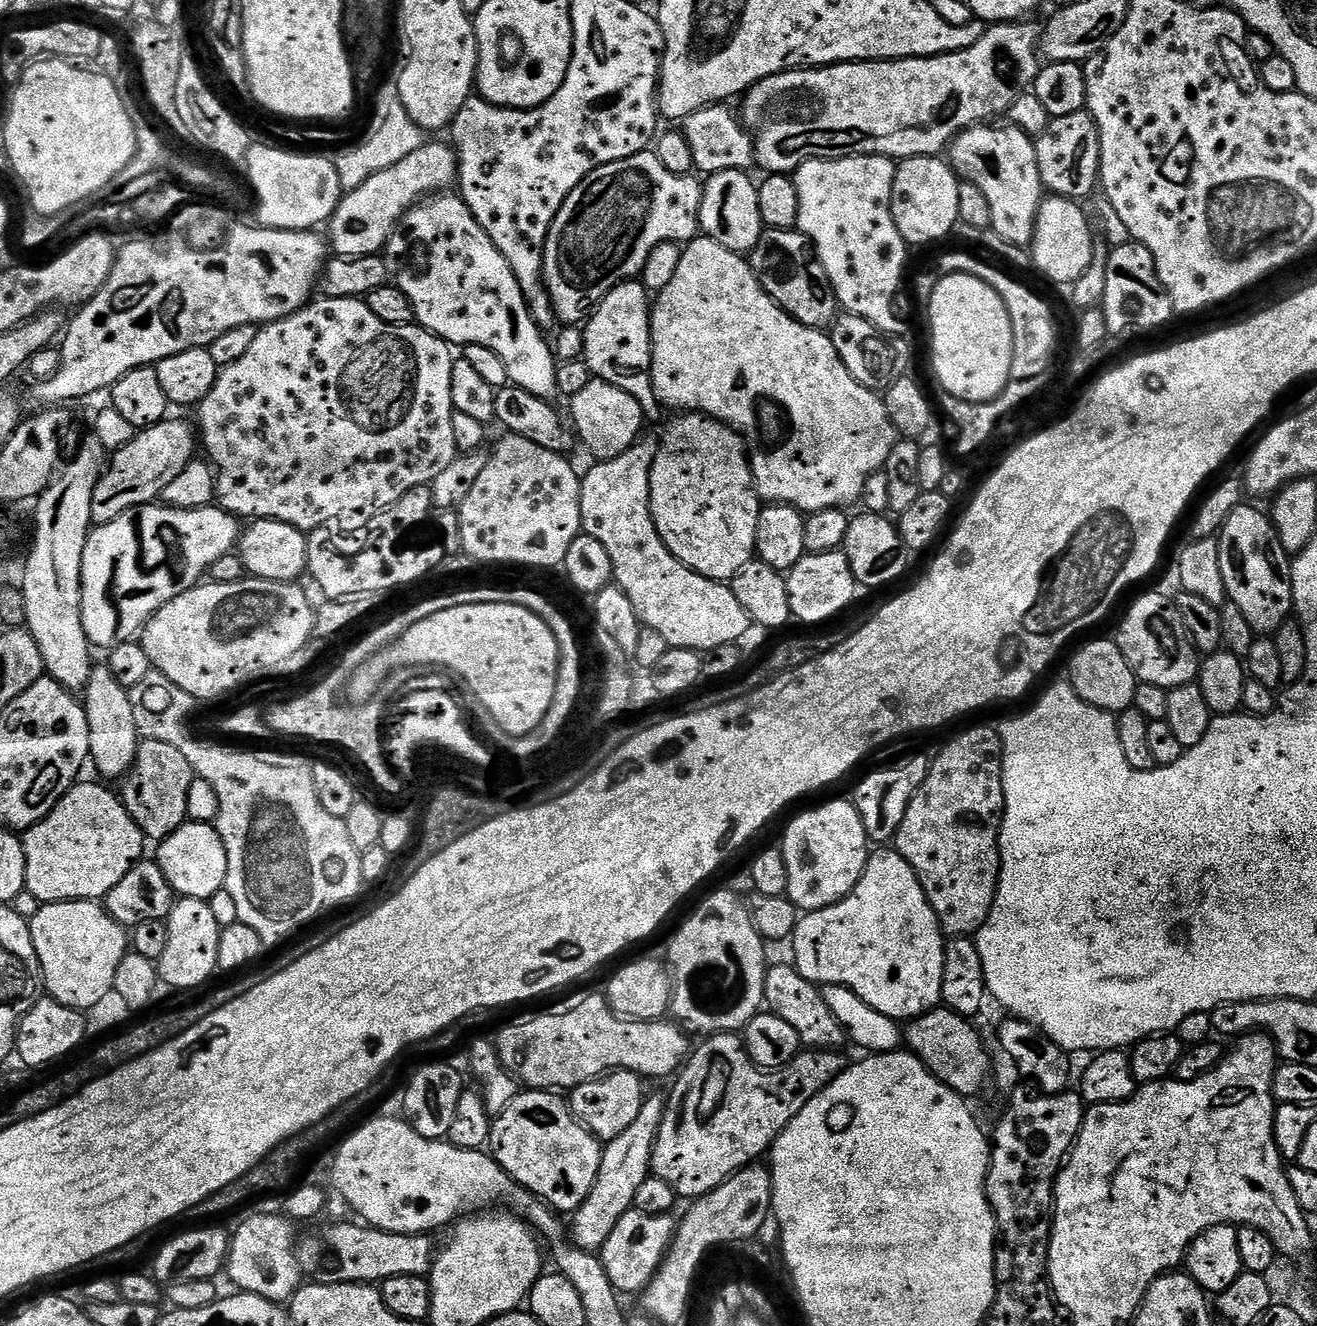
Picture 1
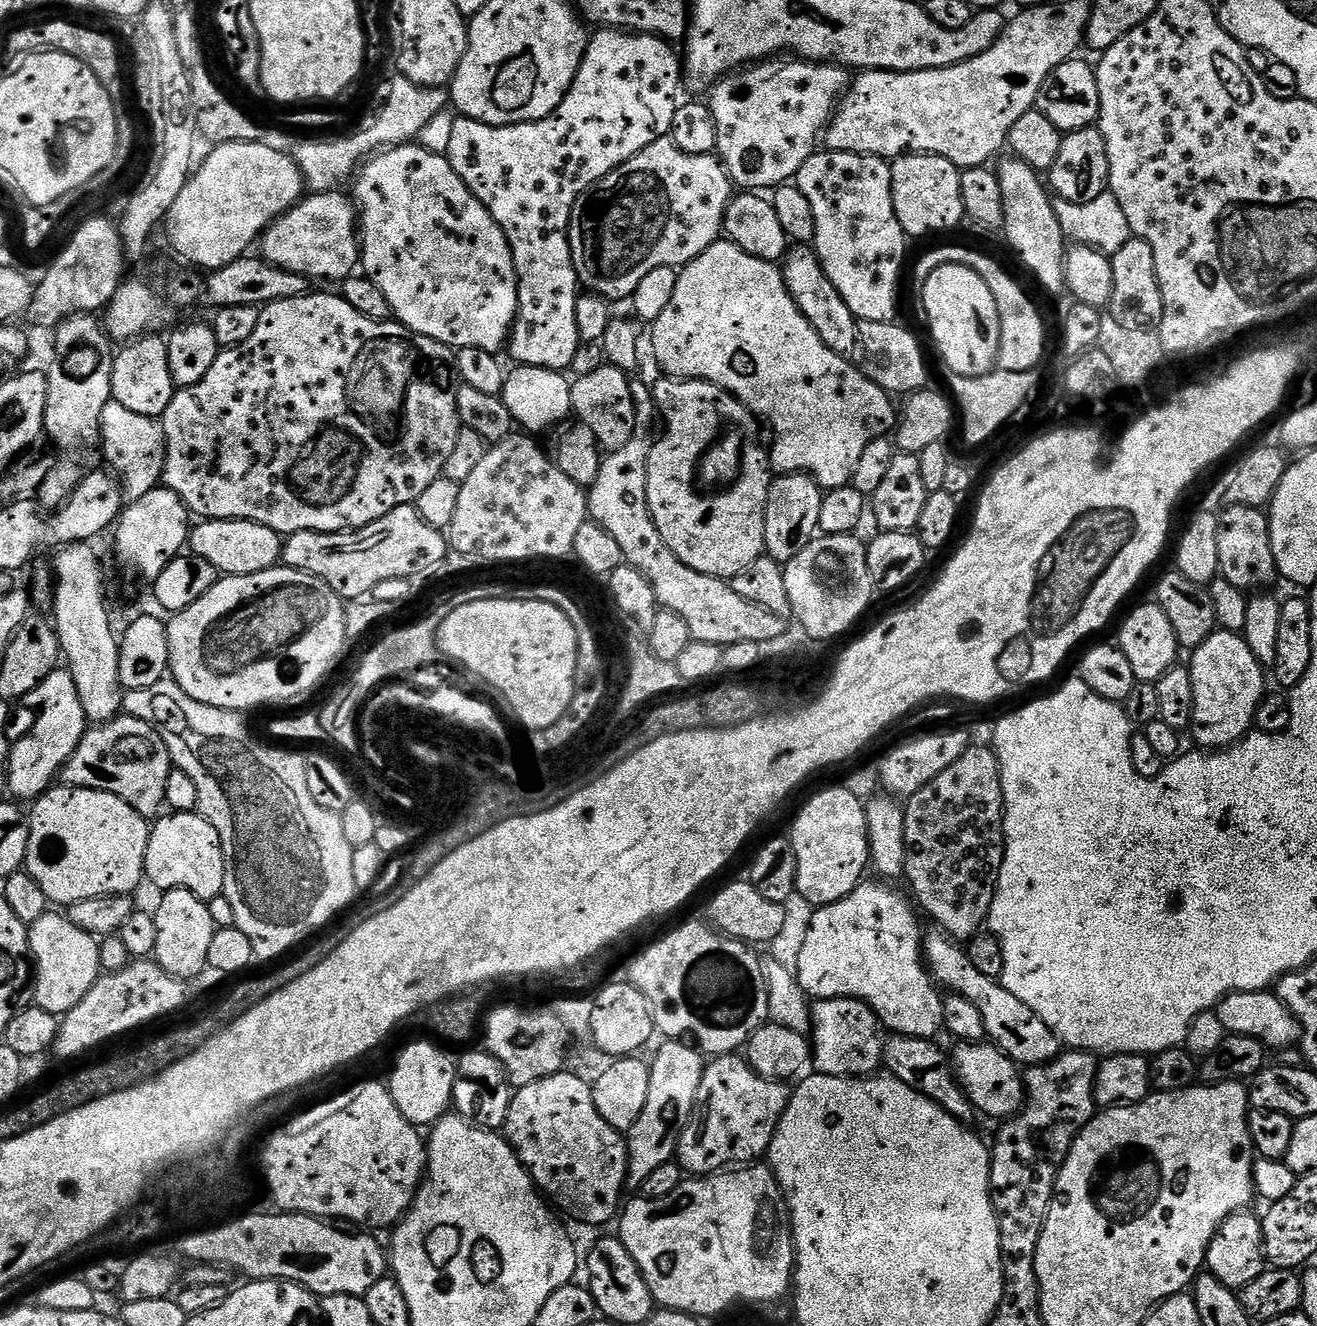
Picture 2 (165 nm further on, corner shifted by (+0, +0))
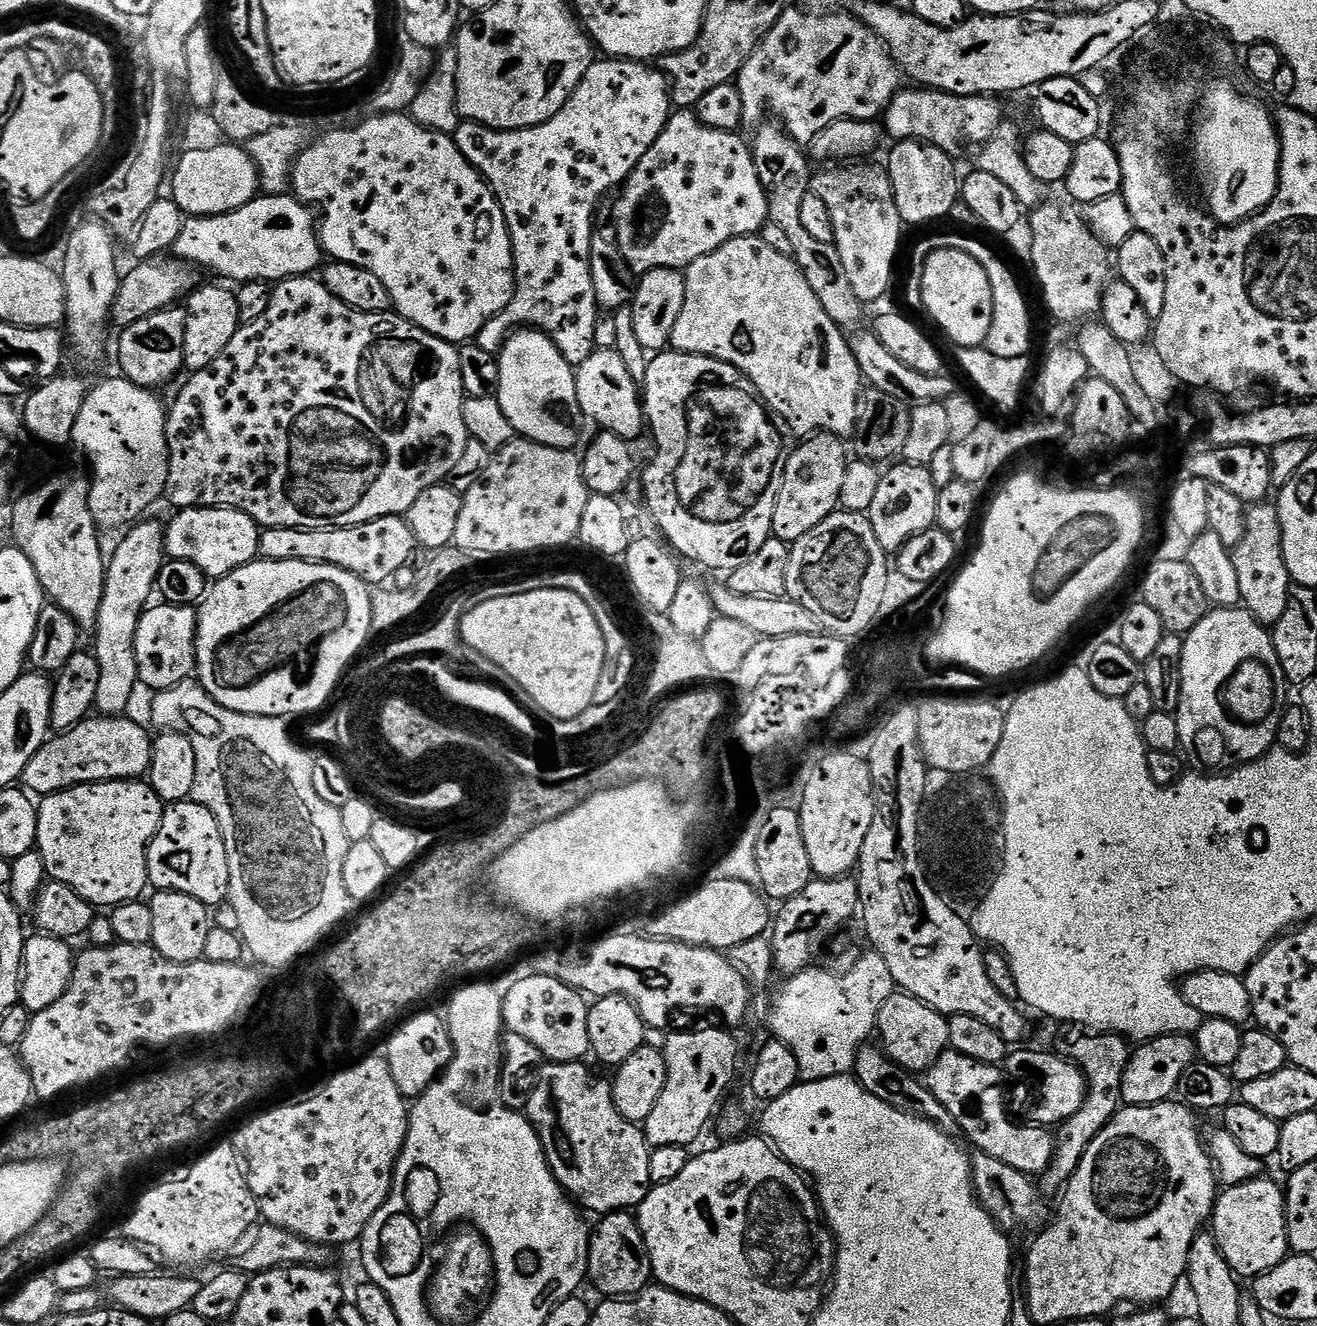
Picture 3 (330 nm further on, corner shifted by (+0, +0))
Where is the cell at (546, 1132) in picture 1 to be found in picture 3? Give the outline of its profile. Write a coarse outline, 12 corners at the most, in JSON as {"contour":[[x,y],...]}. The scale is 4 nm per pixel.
{"contour":[[584,1062],[545,1063],[528,1121],[595,1214],[639,1209],[648,1139]]}

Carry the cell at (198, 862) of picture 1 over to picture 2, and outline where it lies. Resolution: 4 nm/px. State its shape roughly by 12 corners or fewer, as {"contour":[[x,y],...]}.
{"contour":[[196,812],[161,815],[144,874],[205,902],[224,890],[218,830]]}

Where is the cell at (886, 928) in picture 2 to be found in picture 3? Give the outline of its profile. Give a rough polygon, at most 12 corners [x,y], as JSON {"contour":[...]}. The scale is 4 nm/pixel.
{"contour":[[907,994],[876,1019],[882,1051],[923,1074],[949,1051],[948,1020]]}

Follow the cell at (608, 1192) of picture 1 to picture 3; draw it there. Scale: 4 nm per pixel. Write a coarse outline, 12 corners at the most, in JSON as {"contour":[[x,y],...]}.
{"contour":[[728,1030],[672,1032],[652,1148],[692,1146],[736,1076]]}

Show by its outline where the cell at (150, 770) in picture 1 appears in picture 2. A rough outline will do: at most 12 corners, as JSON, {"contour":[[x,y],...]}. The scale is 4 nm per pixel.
{"contour":[[121,714],[85,731],[64,763],[70,788],[165,811],[170,750]]}

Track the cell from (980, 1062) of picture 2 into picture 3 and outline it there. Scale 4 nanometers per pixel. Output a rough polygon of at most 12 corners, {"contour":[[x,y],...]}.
{"contour":[[1009,1051],[1006,1076],[1036,1091],[1041,1125],[1059,1126],[1088,1093],[1055,1051]]}

